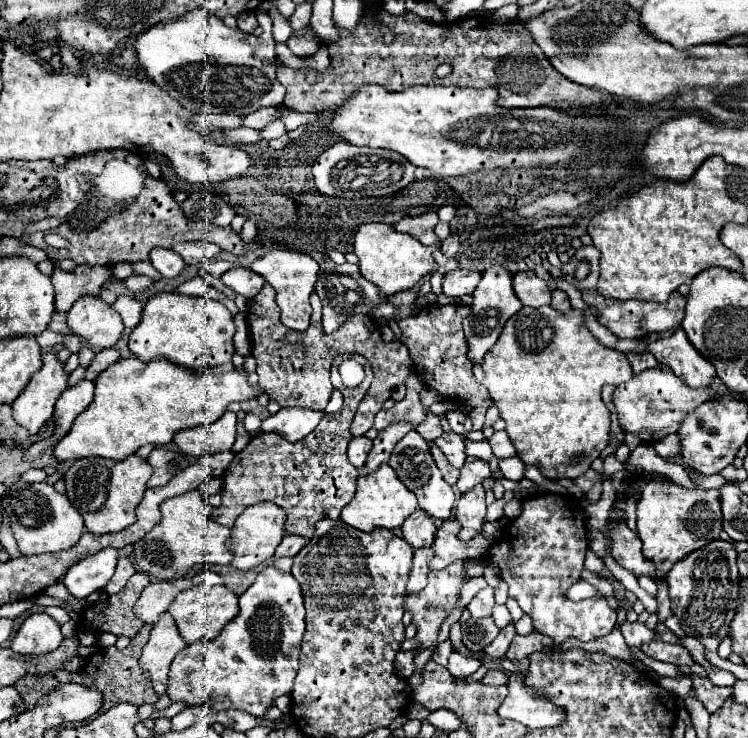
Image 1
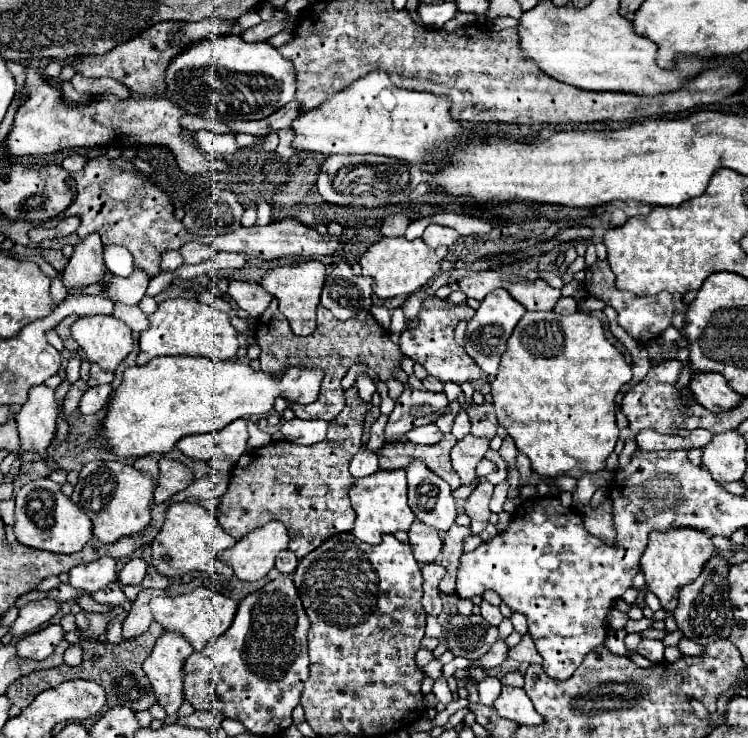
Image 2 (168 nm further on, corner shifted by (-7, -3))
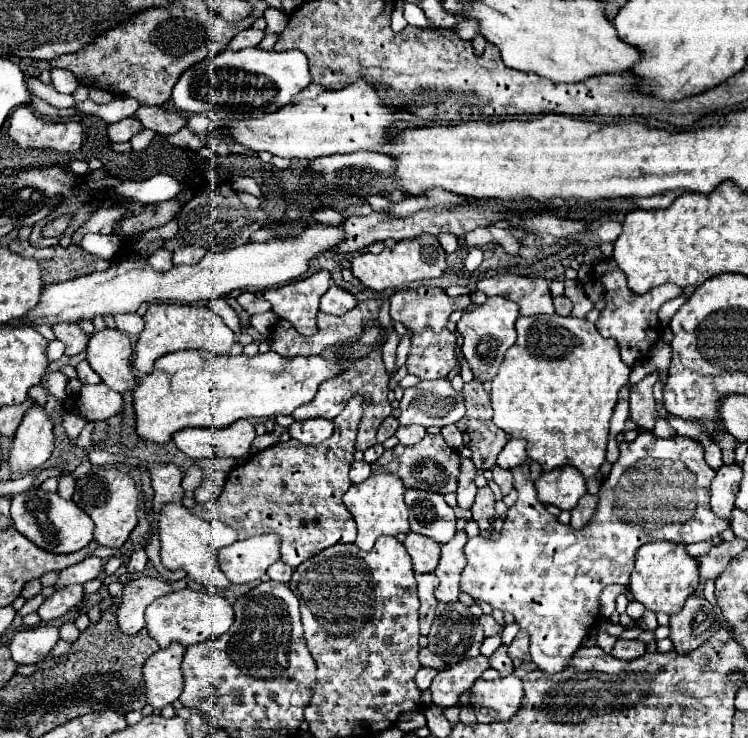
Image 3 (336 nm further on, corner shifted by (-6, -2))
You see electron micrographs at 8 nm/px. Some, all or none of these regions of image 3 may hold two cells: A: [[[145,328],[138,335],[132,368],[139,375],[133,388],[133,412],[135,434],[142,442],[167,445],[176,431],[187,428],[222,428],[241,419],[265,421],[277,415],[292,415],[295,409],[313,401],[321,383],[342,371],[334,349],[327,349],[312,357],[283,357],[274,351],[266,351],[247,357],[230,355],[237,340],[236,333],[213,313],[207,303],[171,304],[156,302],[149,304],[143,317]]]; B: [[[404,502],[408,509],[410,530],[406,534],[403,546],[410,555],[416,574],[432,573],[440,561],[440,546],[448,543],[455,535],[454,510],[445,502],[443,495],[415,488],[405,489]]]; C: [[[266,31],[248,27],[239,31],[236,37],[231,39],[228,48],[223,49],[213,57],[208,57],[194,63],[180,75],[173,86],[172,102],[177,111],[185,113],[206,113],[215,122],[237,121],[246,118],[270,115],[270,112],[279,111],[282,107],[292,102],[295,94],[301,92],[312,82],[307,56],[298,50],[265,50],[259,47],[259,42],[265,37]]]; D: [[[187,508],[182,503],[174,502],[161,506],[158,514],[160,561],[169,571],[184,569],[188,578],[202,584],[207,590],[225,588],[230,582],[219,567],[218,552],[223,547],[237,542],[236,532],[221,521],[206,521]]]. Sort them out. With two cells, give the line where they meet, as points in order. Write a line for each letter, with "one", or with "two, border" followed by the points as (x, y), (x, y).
A: two, border (228, 354), (215, 355), (203, 348), (175, 350), (159, 356), (151, 370), (139, 376)
B: two, border (409, 530), (428, 536), (440, 545)
C: two, border (258, 46), (236, 50), (228, 48)
D: one

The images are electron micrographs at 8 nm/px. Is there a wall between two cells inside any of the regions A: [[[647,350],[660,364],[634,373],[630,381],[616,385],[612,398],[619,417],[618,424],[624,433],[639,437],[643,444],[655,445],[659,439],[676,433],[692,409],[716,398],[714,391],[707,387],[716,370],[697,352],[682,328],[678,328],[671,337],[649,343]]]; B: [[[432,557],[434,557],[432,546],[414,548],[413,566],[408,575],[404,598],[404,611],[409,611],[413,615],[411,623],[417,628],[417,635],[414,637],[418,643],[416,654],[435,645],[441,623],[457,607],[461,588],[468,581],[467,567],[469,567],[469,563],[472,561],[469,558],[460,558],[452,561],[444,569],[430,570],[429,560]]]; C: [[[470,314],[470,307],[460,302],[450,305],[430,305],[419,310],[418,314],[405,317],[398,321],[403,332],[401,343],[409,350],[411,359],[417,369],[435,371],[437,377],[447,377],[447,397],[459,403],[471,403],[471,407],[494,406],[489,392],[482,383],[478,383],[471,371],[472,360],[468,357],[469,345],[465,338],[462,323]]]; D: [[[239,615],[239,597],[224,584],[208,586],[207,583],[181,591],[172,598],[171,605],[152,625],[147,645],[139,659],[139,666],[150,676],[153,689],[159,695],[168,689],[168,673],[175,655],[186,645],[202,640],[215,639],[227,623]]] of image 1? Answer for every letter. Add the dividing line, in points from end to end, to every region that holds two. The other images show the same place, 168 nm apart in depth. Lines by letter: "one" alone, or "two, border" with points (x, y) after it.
A: two, border (660, 364), (666, 364), (680, 379), (689, 385), (695, 388), (700, 386), (706, 387)
B: two, border (429, 569), (426, 584), (415, 592), (406, 594)
C: one
D: two, border (166, 612), (170, 613), (178, 633), (187, 644)

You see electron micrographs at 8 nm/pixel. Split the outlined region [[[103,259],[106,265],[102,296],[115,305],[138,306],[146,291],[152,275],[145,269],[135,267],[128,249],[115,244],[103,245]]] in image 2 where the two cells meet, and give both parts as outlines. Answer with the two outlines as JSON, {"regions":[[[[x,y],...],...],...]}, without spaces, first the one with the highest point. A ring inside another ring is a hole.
{"regions":[[[[115,244],[103,245],[103,259],[107,271],[116,276],[126,277],[135,268],[133,257],[128,249]]],[[[140,267],[133,268],[130,275],[126,277],[116,276],[114,273],[106,271],[102,296],[109,298],[115,305],[125,304],[127,306],[138,306],[146,291],[152,275],[146,273]]]]}

